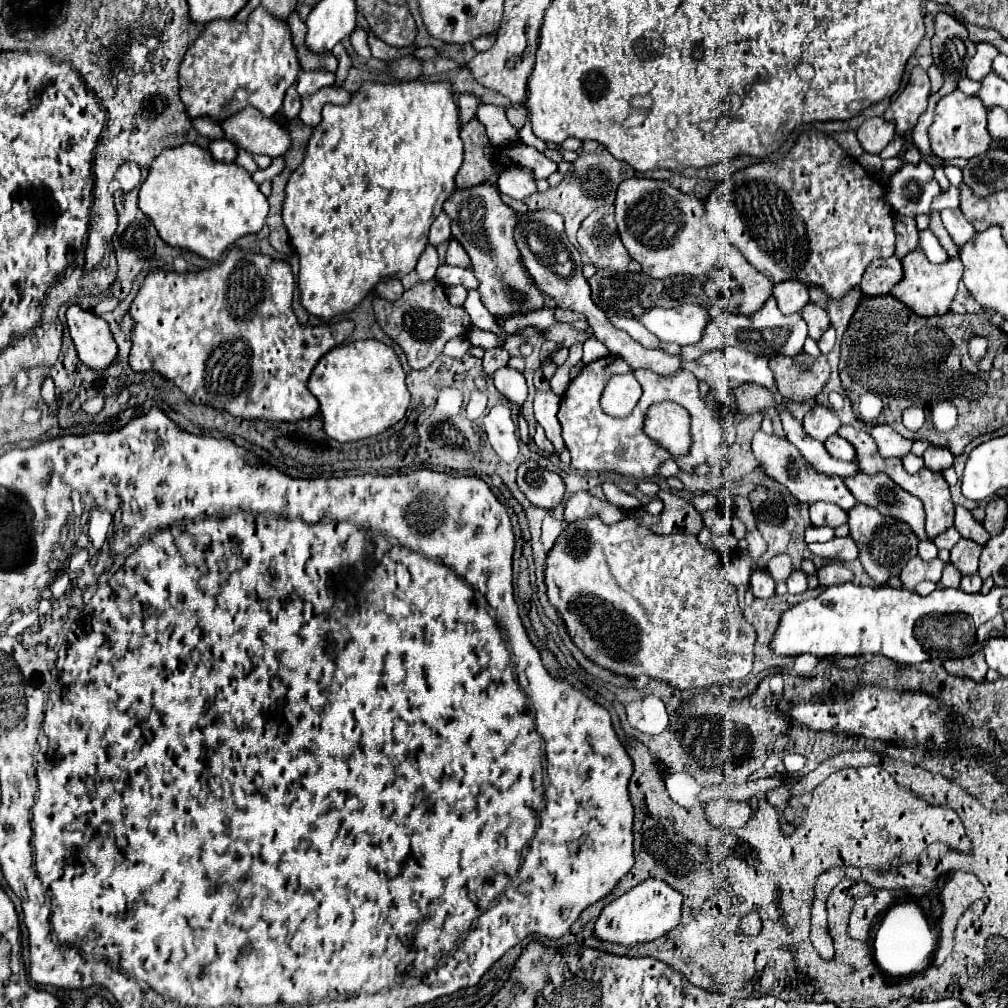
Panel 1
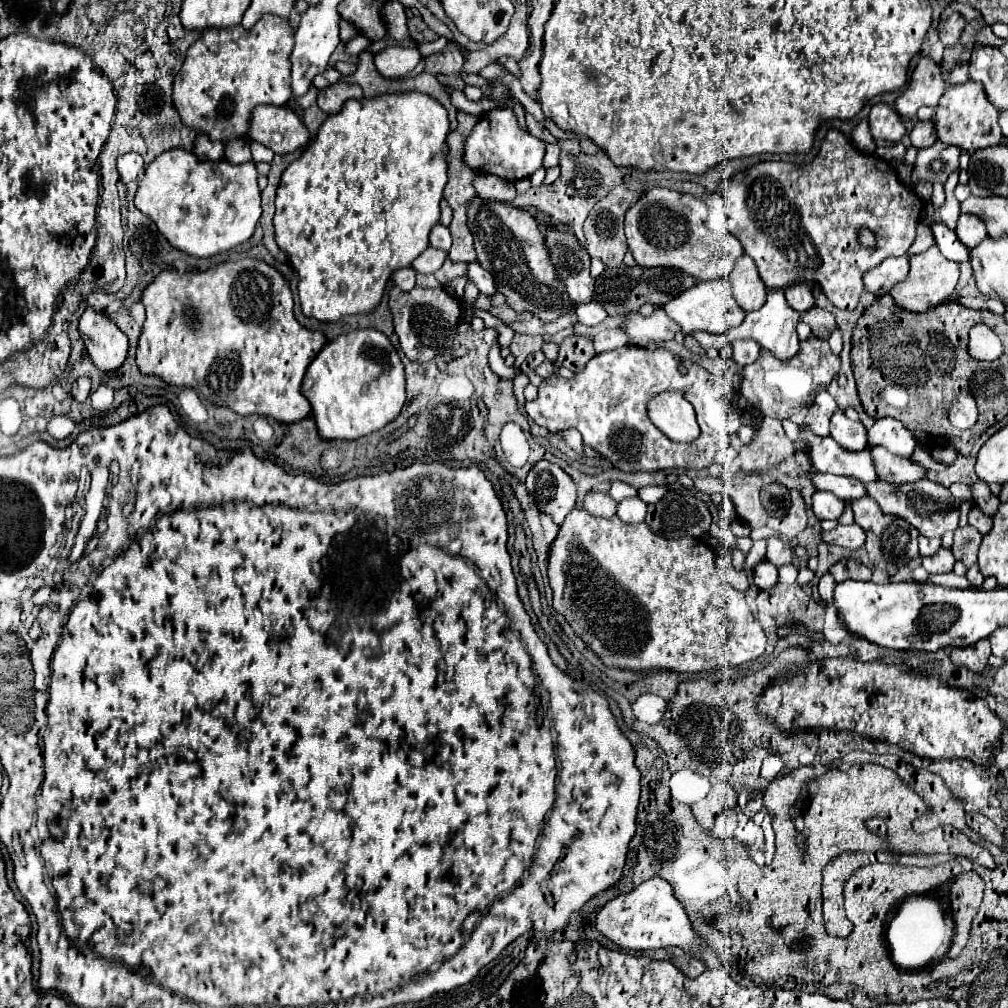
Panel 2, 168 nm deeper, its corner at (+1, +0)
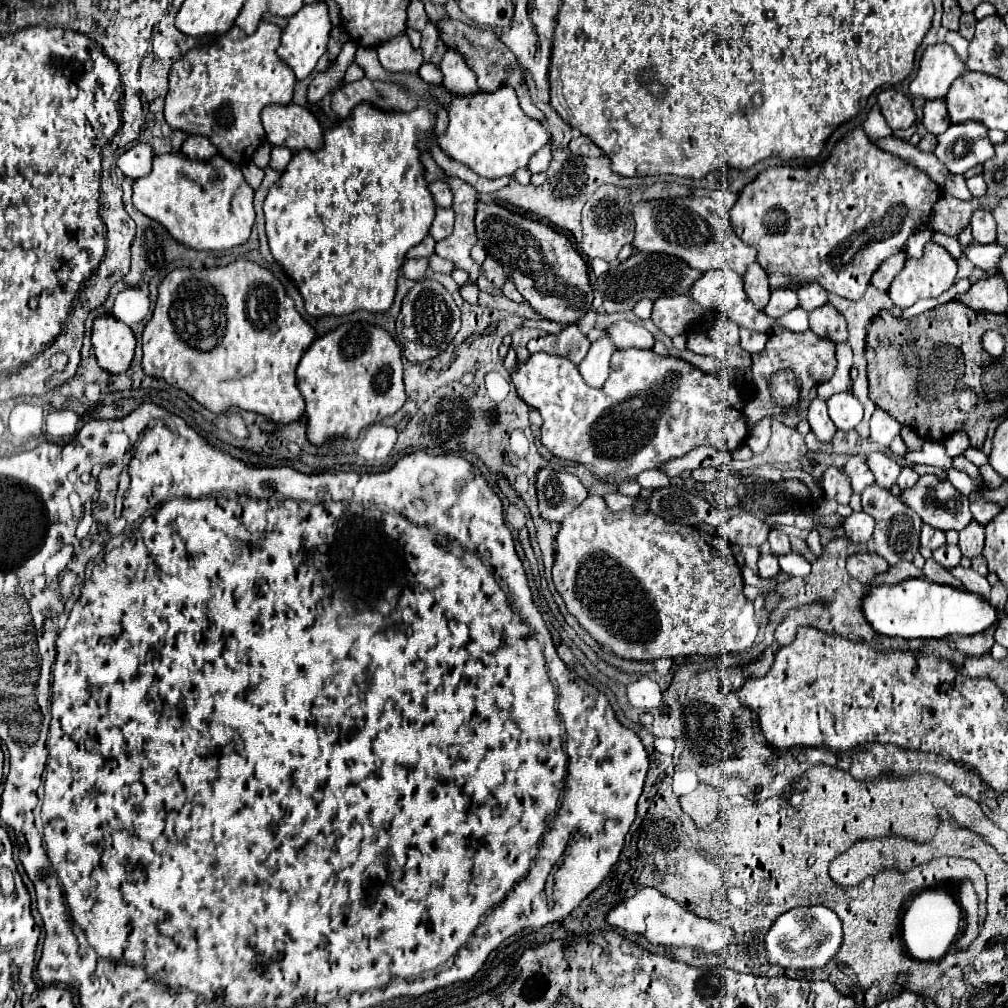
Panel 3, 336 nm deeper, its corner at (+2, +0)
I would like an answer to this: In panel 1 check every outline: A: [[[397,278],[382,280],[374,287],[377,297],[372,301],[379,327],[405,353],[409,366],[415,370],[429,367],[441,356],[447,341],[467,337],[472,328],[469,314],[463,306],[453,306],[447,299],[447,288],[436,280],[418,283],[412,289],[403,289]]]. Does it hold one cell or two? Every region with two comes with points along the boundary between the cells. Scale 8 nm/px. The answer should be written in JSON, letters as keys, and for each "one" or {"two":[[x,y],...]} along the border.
{"A":{"two":[[405,290],[395,300],[389,300],[377,295]]}}

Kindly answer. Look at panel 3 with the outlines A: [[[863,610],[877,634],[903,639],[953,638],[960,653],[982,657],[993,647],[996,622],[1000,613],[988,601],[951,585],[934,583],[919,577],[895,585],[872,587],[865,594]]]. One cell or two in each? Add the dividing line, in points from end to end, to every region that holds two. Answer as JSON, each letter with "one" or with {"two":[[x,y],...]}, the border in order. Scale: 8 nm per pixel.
{"A":{"two":[[995,624],[979,633],[952,637]]}}

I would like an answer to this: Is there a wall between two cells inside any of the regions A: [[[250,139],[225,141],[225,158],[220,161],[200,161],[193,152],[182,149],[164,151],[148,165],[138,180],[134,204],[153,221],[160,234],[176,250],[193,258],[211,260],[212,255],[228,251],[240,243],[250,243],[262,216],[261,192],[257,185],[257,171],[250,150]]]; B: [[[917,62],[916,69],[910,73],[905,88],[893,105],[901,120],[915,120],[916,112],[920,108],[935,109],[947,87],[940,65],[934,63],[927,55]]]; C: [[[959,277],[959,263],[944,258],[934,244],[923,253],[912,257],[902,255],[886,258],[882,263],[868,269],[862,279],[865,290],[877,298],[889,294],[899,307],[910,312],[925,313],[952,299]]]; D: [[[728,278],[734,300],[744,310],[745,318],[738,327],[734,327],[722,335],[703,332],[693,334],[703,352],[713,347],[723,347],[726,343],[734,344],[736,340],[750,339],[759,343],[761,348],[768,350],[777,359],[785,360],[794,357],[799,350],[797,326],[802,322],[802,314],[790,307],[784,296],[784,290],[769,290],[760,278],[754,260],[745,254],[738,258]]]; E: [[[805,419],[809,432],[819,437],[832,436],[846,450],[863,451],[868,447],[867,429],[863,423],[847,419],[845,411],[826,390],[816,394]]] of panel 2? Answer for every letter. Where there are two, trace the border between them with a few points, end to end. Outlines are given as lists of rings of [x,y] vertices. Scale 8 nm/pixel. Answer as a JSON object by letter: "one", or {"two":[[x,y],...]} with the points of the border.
{"A":{"two":[[225,159],[232,163],[251,161]]},"B":"one","C":{"two":[[909,257],[907,275],[889,293]]},"D":{"two":[[768,289],[762,305],[756,310],[745,312]]},"E":{"two":[[839,408],[829,421],[829,435]]}}

